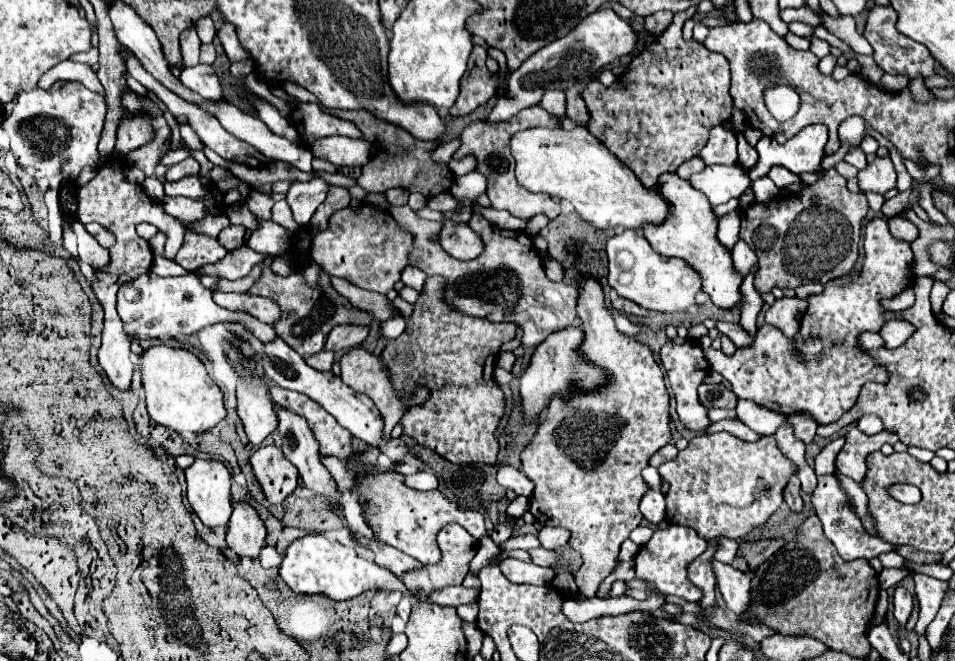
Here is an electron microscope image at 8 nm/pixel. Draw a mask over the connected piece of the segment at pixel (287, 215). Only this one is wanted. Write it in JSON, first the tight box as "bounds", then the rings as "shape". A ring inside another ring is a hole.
{"bounds":[271,200,301,234],"shape":[[[285,200],[275,202],[275,206],[271,210],[271,220],[277,222],[277,224],[281,224],[281,226],[285,226],[287,232],[291,232],[291,234],[295,234],[295,232],[301,230],[301,226],[291,218],[291,210],[289,210],[289,206],[287,206]]]}

